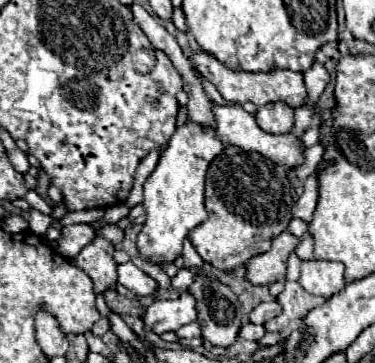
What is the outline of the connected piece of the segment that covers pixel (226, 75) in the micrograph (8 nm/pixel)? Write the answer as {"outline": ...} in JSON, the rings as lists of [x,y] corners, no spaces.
{"outline":[[[195,51],[191,53],[191,63],[193,67],[207,79],[211,81],[217,91],[229,99],[229,101],[235,101],[235,103],[245,103],[245,101],[251,101],[255,103],[257,107],[263,107],[265,103],[271,103],[271,101],[285,101],[287,105],[291,107],[299,107],[307,101],[307,93],[305,93],[305,85],[303,85],[303,75],[301,73],[295,73],[295,71],[289,71],[289,69],[271,69],[271,71],[265,71],[265,73],[249,73],[249,71],[233,71],[229,69],[227,65],[219,63],[211,53],[207,51]]]}

